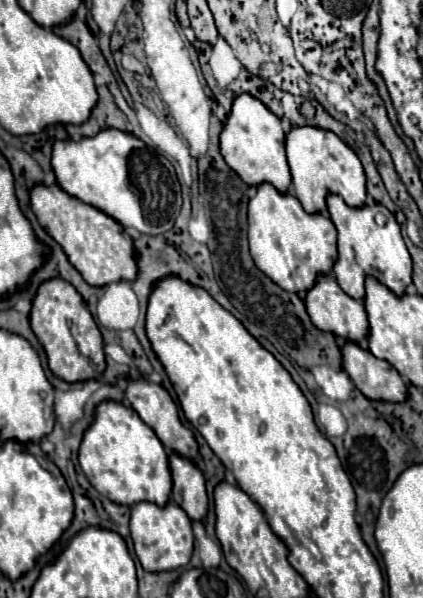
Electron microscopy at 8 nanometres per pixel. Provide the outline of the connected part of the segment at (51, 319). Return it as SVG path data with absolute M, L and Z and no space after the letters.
M52 278L52 282L42 282L30 310L30 326L40 344L44 346L48 354L48 366L50 370L66 380L66 382L78 382L88 378L98 378L104 368L104 352L102 352L102 334L88 312L86 302L80 298L78 290L64 282L62 278Z

